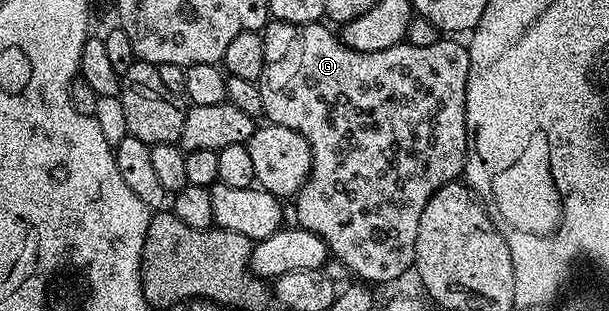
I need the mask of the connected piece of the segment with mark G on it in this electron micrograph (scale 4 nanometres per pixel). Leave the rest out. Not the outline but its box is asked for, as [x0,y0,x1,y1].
[258,20,470,286]

